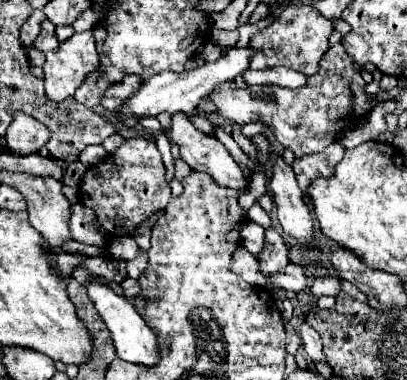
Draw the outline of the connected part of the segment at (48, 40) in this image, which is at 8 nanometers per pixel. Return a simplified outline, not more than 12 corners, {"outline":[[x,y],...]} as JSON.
{"outline":[[49,19],[41,23],[41,33],[35,39],[35,47],[41,51],[57,49],[55,27]]}

